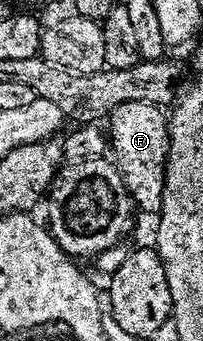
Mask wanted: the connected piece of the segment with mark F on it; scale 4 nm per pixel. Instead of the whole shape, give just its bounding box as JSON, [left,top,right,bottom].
[108,100,170,215]

